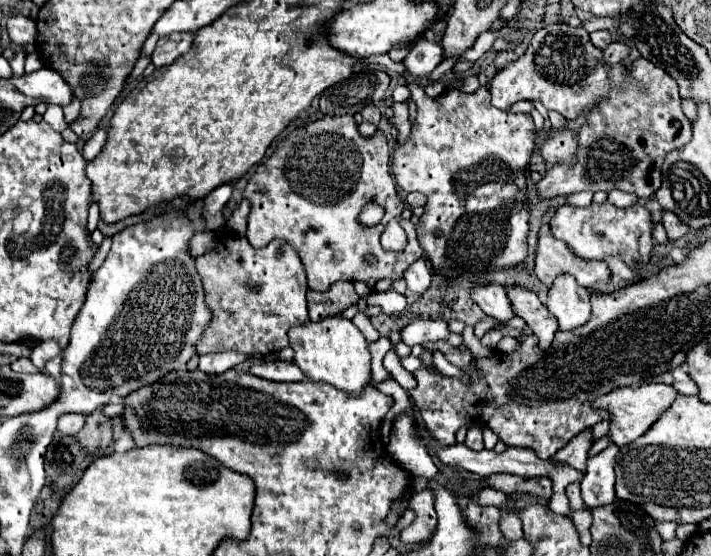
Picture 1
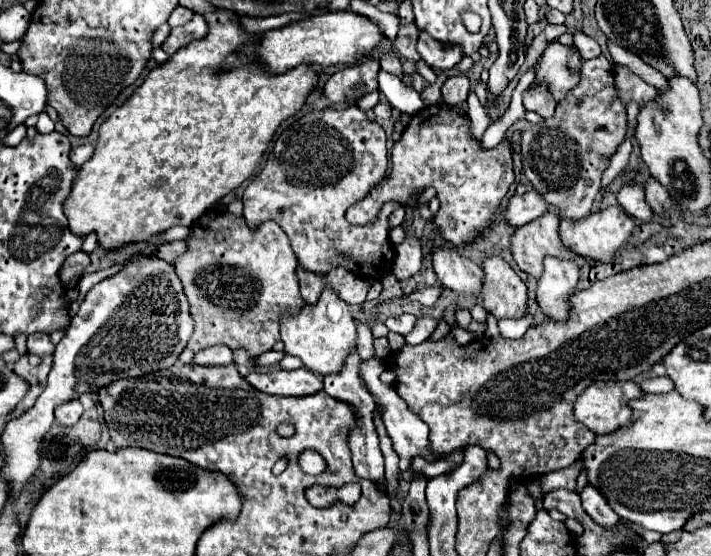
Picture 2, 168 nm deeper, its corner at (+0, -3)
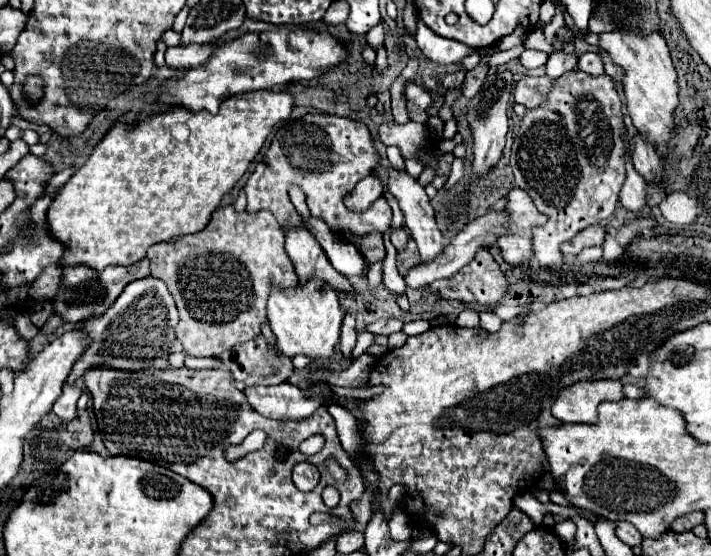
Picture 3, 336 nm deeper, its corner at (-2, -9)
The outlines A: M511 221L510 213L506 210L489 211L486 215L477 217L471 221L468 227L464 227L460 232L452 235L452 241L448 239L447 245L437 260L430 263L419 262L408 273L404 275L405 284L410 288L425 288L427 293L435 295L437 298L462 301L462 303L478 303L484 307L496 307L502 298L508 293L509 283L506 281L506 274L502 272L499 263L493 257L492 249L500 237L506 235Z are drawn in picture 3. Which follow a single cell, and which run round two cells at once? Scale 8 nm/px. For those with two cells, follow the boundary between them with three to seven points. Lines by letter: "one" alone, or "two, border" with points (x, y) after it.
A: two, border (491, 250), (479, 251), (468, 264), (464, 264), (452, 276), (433, 280), (424, 287)

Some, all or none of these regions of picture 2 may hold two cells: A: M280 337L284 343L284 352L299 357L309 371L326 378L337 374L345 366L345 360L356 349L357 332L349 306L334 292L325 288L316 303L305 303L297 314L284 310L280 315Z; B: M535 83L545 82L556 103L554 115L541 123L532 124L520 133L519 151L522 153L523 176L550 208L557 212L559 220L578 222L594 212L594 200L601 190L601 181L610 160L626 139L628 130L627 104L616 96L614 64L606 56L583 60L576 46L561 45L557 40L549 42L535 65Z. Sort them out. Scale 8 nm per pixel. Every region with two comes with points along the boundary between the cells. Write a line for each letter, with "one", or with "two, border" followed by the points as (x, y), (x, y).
A: one
B: two, border (583, 60), (579, 67), (577, 84), (563, 98), (557, 101)

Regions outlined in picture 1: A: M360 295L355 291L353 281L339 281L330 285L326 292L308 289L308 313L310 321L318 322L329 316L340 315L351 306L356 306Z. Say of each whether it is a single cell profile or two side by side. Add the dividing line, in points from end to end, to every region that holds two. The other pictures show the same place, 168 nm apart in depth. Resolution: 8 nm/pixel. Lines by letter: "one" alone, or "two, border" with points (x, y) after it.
A: one

